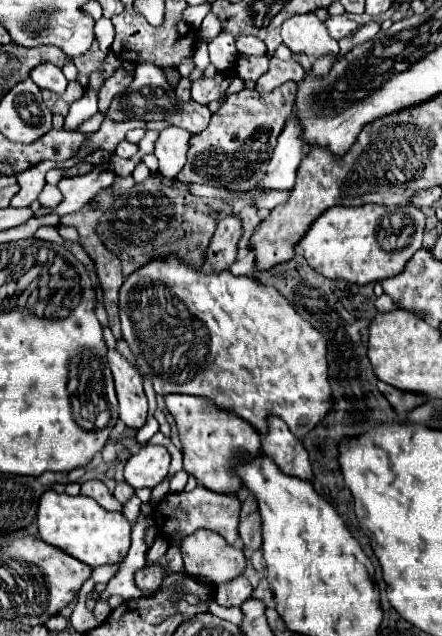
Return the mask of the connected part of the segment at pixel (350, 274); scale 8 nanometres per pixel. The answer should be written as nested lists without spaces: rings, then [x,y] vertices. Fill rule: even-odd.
[[[334,205],[310,225],[296,247],[306,257],[308,265],[324,277],[366,285],[398,275],[416,249],[422,247],[422,233],[424,213],[414,205],[408,209],[384,205]]]

